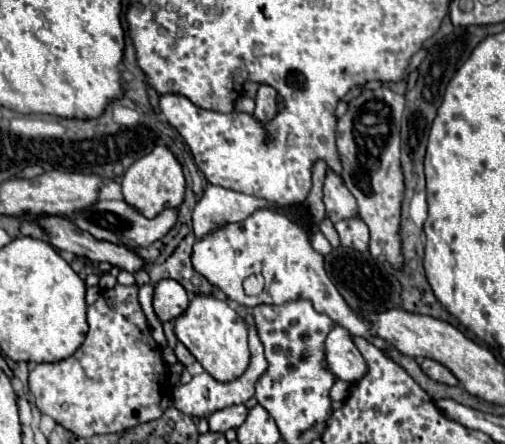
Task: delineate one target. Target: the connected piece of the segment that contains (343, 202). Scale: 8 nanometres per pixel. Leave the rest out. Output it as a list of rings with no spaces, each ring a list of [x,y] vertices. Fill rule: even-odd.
[[[326,169],[322,193],[324,193],[322,201],[326,207],[326,217],[332,223],[338,223],[338,221],[350,219],[350,217],[358,217],[358,205],[356,205],[354,195],[344,185],[342,177],[338,173],[334,173],[332,169]]]

